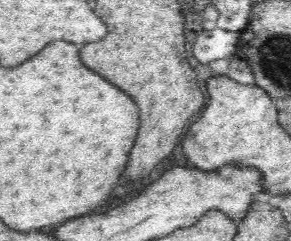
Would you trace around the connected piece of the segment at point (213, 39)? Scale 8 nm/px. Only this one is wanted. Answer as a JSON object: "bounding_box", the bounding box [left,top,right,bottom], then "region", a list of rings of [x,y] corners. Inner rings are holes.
{"bounding_box":[193,28,241,65],"region":[[[222,28],[202,31],[193,45],[194,56],[199,63],[208,65],[213,60],[230,58],[236,54],[241,33]]]}

